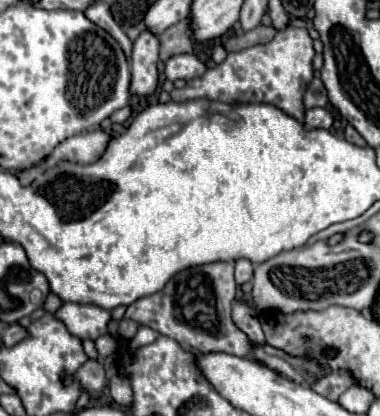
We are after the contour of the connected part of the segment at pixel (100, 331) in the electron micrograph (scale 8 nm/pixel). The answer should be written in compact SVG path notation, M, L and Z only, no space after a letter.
M64 303L56 317L64 321L68 331L80 339L92 339L108 333L108 323L112 321L112 313L96 307L96 305L78 305L78 303Z

